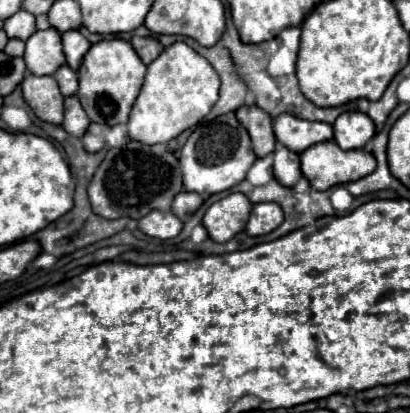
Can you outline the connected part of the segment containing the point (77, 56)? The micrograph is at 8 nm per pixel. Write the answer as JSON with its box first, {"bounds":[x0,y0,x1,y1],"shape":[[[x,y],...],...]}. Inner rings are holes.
{"bounds":[61,30,91,70],"shape":[[[69,30],[61,34],[61,42],[63,42],[63,52],[67,58],[67,64],[77,70],[85,52],[91,48],[89,40],[79,32],[79,30]]]}

